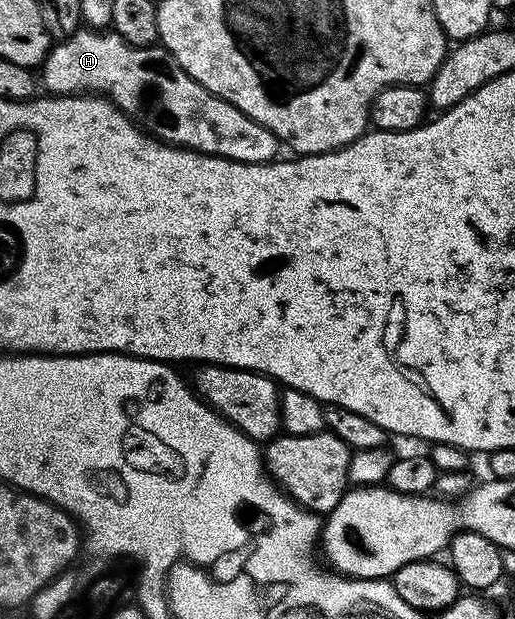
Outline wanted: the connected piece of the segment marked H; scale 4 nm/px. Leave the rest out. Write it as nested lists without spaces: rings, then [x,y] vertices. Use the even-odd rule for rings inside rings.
[[[82,29],[68,35],[66,39],[56,40],[50,46],[49,55],[39,68],[39,79],[44,90],[45,87],[49,90],[46,92],[50,96],[79,95],[88,89],[112,99],[117,108],[142,131],[163,143],[172,143],[174,147],[188,147],[191,151],[218,155],[224,159],[233,159],[237,163],[272,163],[278,158],[279,141],[266,127],[235,109],[235,105],[203,89],[203,85],[183,73],[180,65],[160,45],[133,47],[111,29]]]

